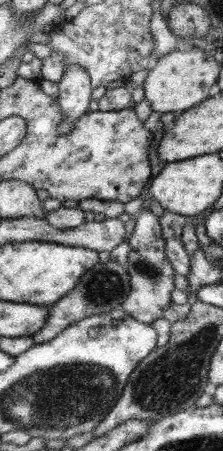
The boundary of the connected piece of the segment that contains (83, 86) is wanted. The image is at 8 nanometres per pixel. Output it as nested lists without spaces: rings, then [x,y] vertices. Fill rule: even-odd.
[[[73,64],[64,68],[63,78],[58,82],[57,104],[65,114],[60,132],[67,134],[76,126],[77,120],[87,114],[91,102],[91,76],[87,68]]]

